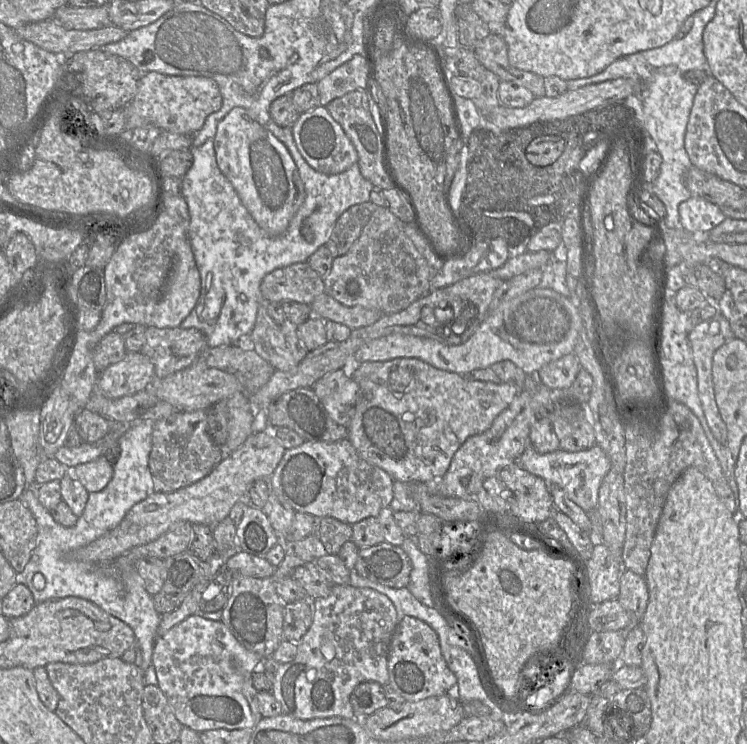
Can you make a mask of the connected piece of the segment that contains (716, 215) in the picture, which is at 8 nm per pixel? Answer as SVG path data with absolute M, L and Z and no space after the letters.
M693 195L680 203L678 210L679 226L691 234L709 233L726 218L719 206Z

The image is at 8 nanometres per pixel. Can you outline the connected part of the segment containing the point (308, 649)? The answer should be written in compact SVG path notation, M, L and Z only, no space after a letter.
M350 584L334 585L329 596L313 600L314 617L306 634L297 642L297 655L292 662L277 663L271 657L263 659L260 668L272 680L272 694L281 704L283 714L301 720L342 717L356 719L350 704L350 695L362 682L388 683L388 652L392 635L397 627L397 612L392 601L371 588Z

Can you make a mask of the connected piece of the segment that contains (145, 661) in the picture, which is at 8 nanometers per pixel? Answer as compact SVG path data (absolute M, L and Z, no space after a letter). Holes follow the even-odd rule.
M145 420L123 423L135 424L118 440L120 445L120 456L113 465L112 479L103 490L89 493L86 507L73 527L64 527L54 520L50 511L39 502L37 497L37 486L27 487L19 497L19 500L31 511L36 520L38 536L37 544L33 550L32 556L25 566L24 571L19 574L18 583L24 583L30 589L36 604L66 597L79 597L94 603L108 614L111 614L126 623L134 632L136 646L140 649L142 656L140 668L145 672L152 665L152 654L157 639L157 629L161 620L161 615L155 610L153 598L146 590L144 580L137 569L134 568L129 573L123 573L120 575L120 578L111 578L110 576L104 576L100 572L98 563L67 559L67 553L88 545L118 526L131 507L147 498L148 495L153 492L153 482L149 470L149 455L152 448L154 421ZM36 573L41 573L45 576L46 583L43 589L37 589L33 584L33 577Z

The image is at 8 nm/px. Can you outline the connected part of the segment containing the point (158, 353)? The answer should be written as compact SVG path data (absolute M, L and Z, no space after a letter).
M147 326L145 344L141 353L147 356L155 368L155 378L161 379L191 366L199 354L207 348L205 336L195 328L156 328Z

